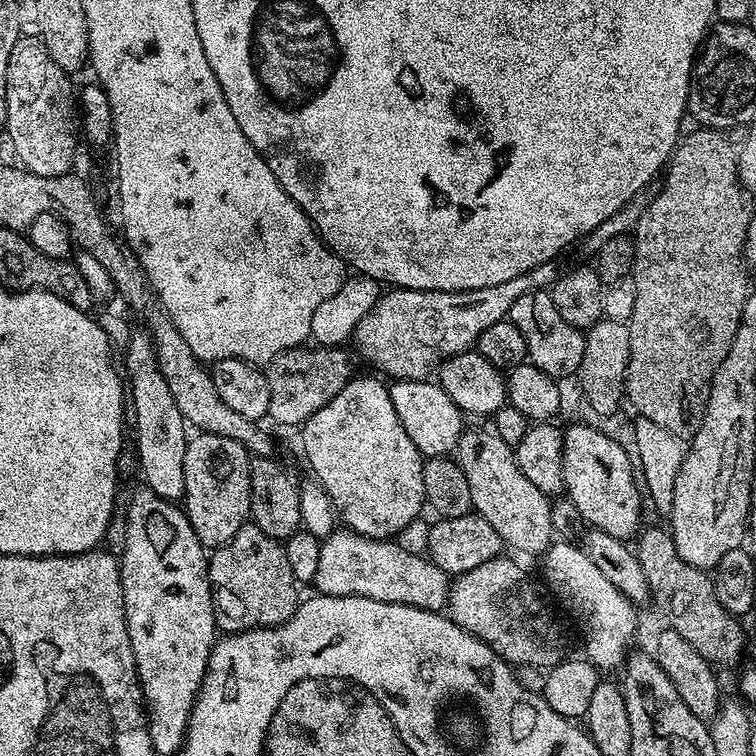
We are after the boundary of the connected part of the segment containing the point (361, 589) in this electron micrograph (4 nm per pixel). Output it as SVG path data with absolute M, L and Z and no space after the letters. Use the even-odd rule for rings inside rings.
M349 528L335 529L331 535L321 541L317 573L312 584L316 587L315 591L323 596L364 596L378 602L408 604L418 609L426 609L428 612L443 611L451 592L451 579L448 573L438 569L438 566L425 555L407 553L395 541L370 539Z

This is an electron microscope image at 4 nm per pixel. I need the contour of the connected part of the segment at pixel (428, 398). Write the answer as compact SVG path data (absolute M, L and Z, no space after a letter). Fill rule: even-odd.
M392 380L388 384L390 402L394 402L394 410L398 410L398 418L402 426L406 426L406 434L410 434L410 442L418 446L421 456L447 456L455 453L460 436L466 431L465 417L460 407L440 388L439 383L427 380Z

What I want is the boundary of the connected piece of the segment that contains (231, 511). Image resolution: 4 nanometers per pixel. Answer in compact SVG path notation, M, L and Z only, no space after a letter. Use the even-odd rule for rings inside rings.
M200 432L189 439L186 446L186 490L182 507L188 514L194 534L203 542L205 549L221 548L244 524L249 523L250 470L252 460L248 449L234 438L222 438L218 434Z

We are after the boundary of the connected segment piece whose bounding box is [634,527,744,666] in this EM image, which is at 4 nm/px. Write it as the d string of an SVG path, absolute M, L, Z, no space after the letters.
M647 528L639 533L634 551L646 573L651 603L656 603L657 610L668 619L667 627L682 634L682 638L702 654L702 658L716 666L736 666L744 656L744 628L740 625L743 623L730 615L722 602L718 602L712 576L705 569L690 566L690 562L678 554L671 531Z

